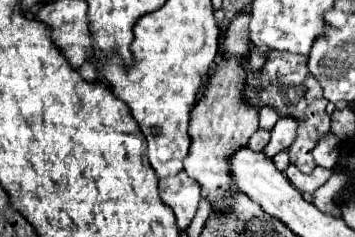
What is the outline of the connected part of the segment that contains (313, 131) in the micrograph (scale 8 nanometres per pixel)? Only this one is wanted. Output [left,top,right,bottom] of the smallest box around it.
[244,50,330,174]

